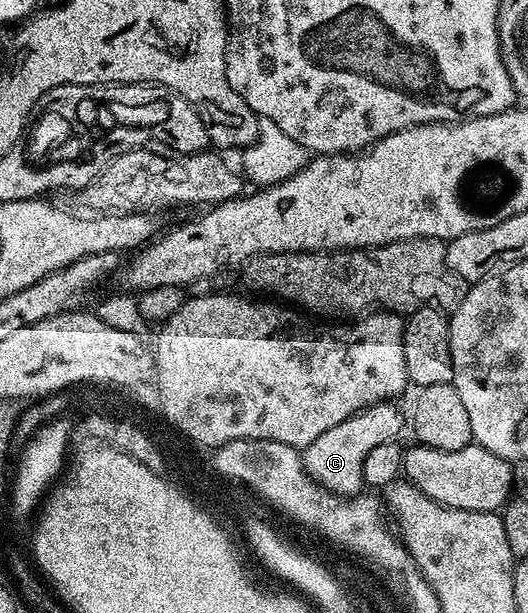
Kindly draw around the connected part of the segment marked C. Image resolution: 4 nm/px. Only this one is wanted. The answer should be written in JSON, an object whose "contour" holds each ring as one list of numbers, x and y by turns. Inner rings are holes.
{"contour":[[382,401,379,405,370,405,367,409,355,413,345,423,337,423,337,427,329,427,313,443,302,450,303,470,328,493,355,495,364,488,363,460,373,447,380,443,396,440,399,432,405,429,405,413,398,409,398,404]]}

